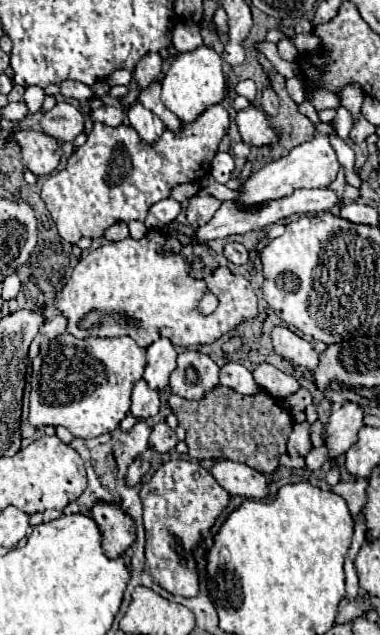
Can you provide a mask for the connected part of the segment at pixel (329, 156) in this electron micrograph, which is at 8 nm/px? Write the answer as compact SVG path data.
M304 101L298 106L299 111L314 123L316 137L312 141L292 149L286 157L282 157L278 161L272 161L272 163L266 163L260 171L250 175L248 181L238 187L238 197L234 199L234 203L238 207L258 209L258 207L262 207L270 201L278 201L278 199L284 199L284 197L292 195L296 189L326 189L336 179L336 173L338 173L340 165L338 165L336 153L334 153L334 149L328 141L328 133L334 131L334 127L326 125L326 123L320 123L318 112L308 101Z

